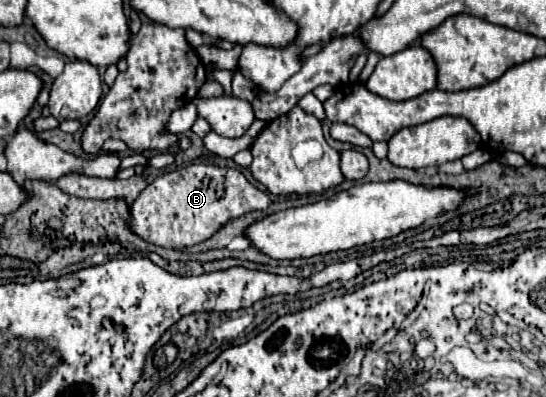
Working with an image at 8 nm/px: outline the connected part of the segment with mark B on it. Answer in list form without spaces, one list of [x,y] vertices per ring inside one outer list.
[[[195,163],[177,167],[147,185],[141,197],[131,205],[131,229],[149,243],[183,249],[209,239],[229,219],[255,209],[267,209],[269,205],[269,195],[253,187],[241,171]]]

